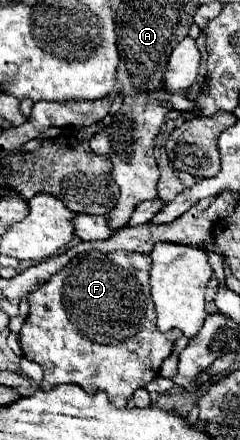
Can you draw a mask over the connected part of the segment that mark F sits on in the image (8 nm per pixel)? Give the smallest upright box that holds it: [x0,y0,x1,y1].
[20,251,182,407]

